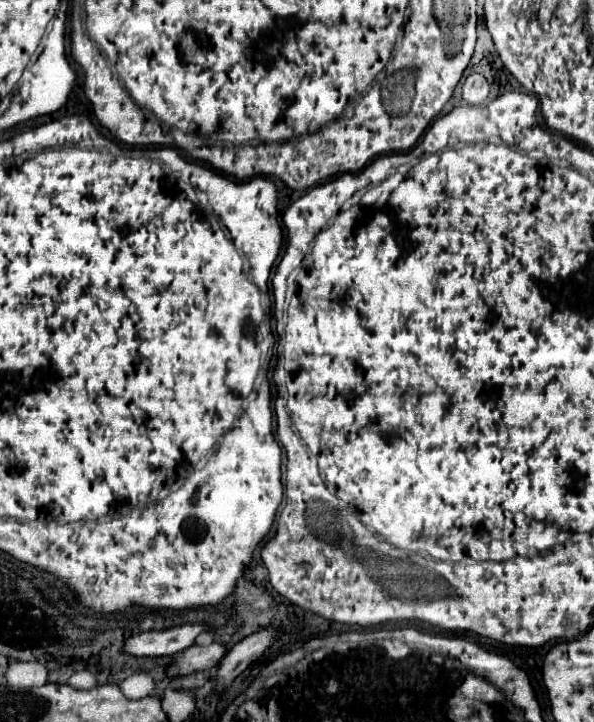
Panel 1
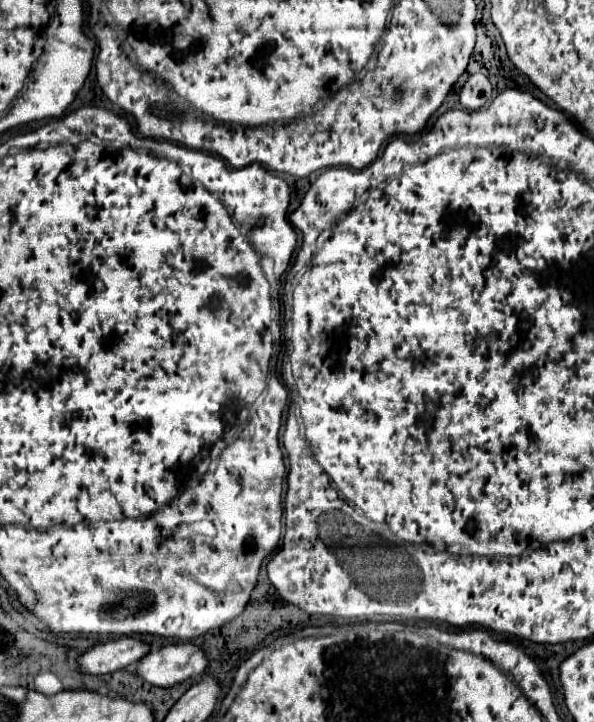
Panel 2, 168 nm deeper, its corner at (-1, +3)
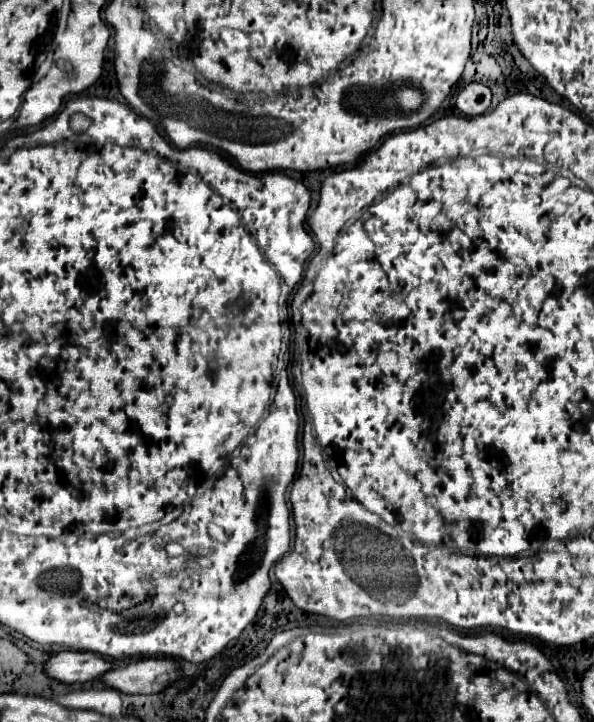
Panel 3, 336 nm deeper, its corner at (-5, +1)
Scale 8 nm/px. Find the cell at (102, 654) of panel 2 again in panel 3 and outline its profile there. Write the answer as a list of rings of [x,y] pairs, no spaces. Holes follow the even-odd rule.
[[[64,650],[52,656],[46,662],[46,674],[50,678],[56,678],[66,684],[82,684],[96,680],[104,676],[108,670],[112,670],[114,664],[100,654],[92,652],[80,652],[80,650]]]

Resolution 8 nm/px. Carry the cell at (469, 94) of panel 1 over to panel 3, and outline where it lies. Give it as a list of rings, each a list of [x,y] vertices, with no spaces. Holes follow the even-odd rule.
[[[482,82],[468,84],[456,98],[458,110],[464,114],[470,114],[470,116],[484,114],[490,108],[490,102],[492,102],[492,92]]]

